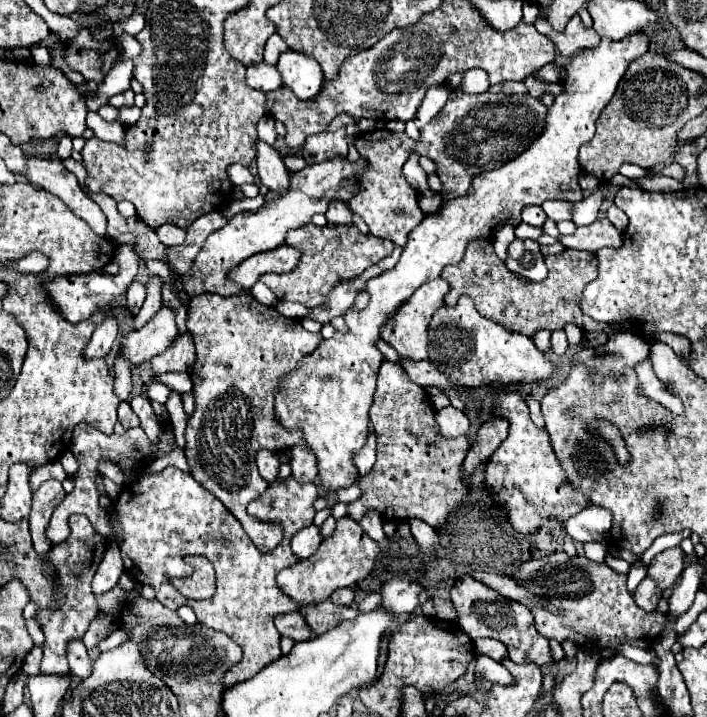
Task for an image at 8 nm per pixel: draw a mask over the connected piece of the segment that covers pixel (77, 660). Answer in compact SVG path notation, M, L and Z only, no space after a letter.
M69 641L67 645L67 659L69 659L69 669L71 675L77 675L79 679L85 679L93 673L93 661L87 655L87 649L83 641Z

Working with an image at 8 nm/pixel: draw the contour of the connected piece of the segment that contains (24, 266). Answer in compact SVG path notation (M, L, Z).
M27 253L25 257L21 257L13 269L17 273L25 273L25 275L41 275L41 273L47 273L49 269L49 259L43 255L43 253Z

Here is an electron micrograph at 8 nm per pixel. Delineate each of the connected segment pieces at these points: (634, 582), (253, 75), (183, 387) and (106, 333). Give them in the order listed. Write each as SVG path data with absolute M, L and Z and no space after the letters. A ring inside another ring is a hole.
M637 559L635 563L631 563L631 569L629 569L629 573L627 573L627 587L631 589L631 593L635 591L635 587L643 581L643 577L647 575L647 567Z
M265 61L247 67L247 85L253 89L259 89L263 93L279 89L283 85L279 71L273 65L267 65Z
M163 373L163 375L155 375L155 381L165 383L171 389L177 389L177 393L191 391L191 377L187 373Z
M107 317L93 333L91 341L87 343L83 357L87 359L99 359L105 357L111 351L111 345L117 337L117 319L115 317Z

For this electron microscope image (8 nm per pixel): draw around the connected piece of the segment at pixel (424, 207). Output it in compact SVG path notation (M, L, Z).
M425 191L421 197L419 197L419 207L423 213L437 213L439 207L441 207L441 197L439 193L435 191Z

